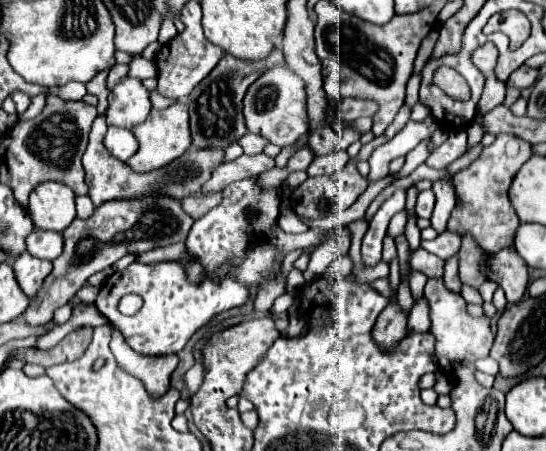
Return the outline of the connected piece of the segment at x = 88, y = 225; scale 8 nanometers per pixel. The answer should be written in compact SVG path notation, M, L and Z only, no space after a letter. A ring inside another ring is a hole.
M168 196L140 198L140 200L112 200L98 206L90 220L74 220L64 234L64 252L52 262L54 268L46 276L38 296L32 298L28 310L24 312L24 322L30 326L40 326L52 320L54 310L68 304L70 298L86 284L86 280L112 266L124 254L142 254L158 246L170 246L174 242L186 240L194 220L182 210L180 202ZM134 226L134 234L124 234ZM92 232L92 242L90 242Z

